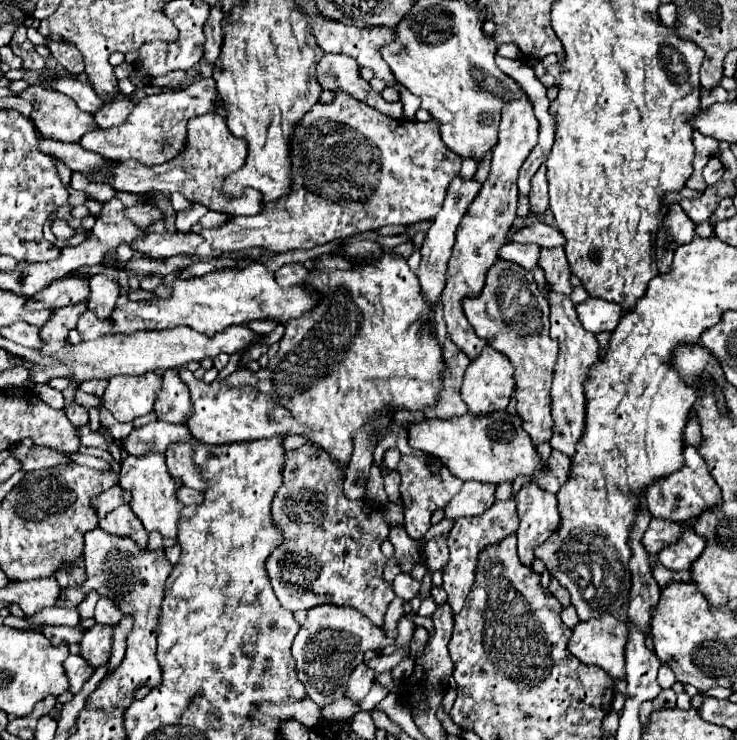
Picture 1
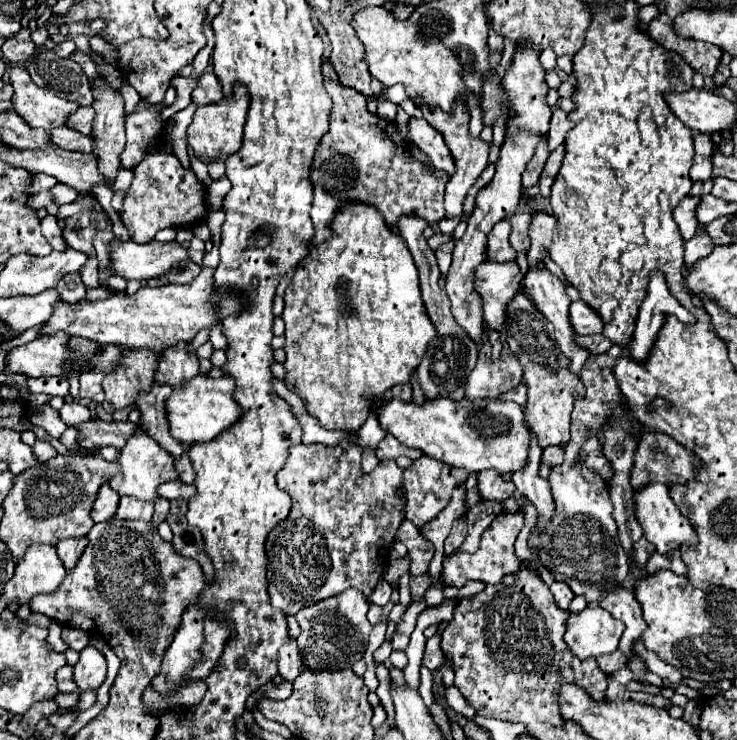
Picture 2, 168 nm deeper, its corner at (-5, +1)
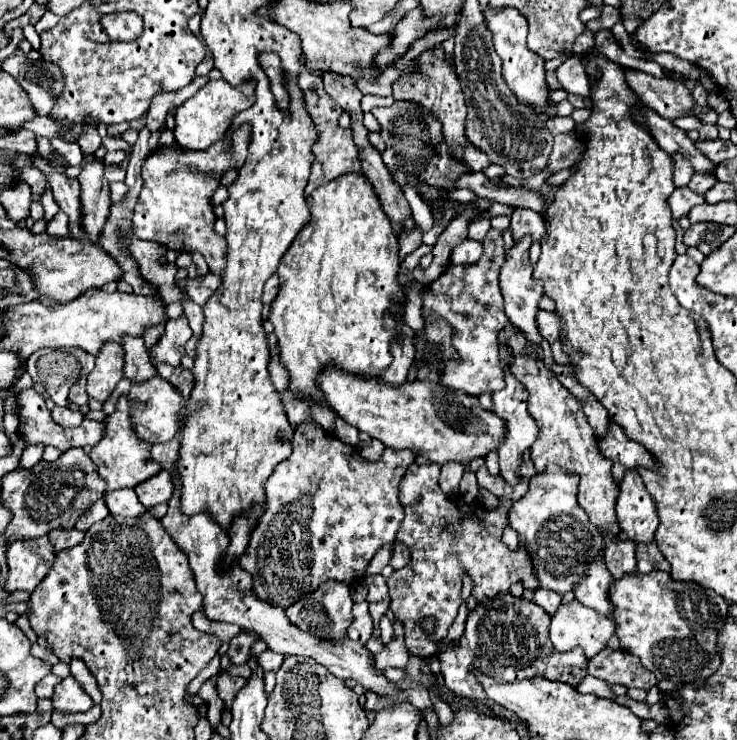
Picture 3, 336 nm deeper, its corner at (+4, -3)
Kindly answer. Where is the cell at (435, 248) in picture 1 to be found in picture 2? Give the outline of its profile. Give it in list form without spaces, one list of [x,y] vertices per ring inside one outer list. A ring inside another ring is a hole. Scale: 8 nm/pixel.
[[[427,107],[423,109],[423,117],[435,125],[437,131],[443,133],[447,147],[451,149],[451,155],[455,159],[455,173],[451,175],[449,183],[447,183],[447,191],[445,191],[445,217],[453,219],[453,217],[461,217],[463,215],[463,201],[467,197],[467,191],[475,185],[475,181],[479,179],[479,175],[485,171],[487,167],[487,157],[489,157],[489,145],[483,143],[481,139],[473,139],[469,135],[469,113],[465,107],[455,107],[455,111],[451,111],[451,115],[447,115],[445,111],[427,111]]]

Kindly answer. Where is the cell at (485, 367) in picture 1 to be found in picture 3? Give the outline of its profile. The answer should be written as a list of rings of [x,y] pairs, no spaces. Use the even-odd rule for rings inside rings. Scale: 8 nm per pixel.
[[[490,229],[482,245],[484,253],[478,263],[448,267],[422,293],[422,315],[438,315],[452,325],[452,347],[460,355],[460,359],[448,359],[444,363],[442,383],[452,389],[462,389],[468,395],[494,393],[504,383],[504,371],[498,359],[498,333],[508,325],[498,287],[498,271],[504,259],[502,231]]]

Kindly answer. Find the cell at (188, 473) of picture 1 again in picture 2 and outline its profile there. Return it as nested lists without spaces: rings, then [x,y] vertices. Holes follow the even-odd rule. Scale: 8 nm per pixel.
[[[155,383],[155,387],[147,395],[139,395],[139,411],[143,415],[141,427],[151,435],[165,451],[169,451],[173,457],[183,455],[183,445],[171,437],[169,433],[169,421],[165,411],[165,401],[171,395],[171,387],[163,387],[161,383]]]

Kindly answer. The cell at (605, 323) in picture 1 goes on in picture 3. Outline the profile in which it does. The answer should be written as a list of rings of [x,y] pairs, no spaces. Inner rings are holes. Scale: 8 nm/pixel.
[[[538,311],[536,315],[536,327],[540,331],[540,335],[548,341],[548,343],[554,343],[558,339],[558,317],[554,313],[548,313],[548,311]]]

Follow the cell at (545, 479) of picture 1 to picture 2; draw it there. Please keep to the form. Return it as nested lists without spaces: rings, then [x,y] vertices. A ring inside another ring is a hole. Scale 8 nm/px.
[[[547,447],[545,451],[543,451],[543,459],[541,459],[541,477],[543,479],[547,479],[549,477],[549,473],[551,473],[551,467],[555,467],[555,465],[559,465],[561,461],[563,461],[563,447]]]

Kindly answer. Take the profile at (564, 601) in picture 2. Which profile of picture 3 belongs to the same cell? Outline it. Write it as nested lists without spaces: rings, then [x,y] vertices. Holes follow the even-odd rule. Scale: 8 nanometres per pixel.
[[[536,589],[536,593],[534,593],[534,599],[532,599],[538,607],[542,607],[548,615],[554,615],[556,613],[556,609],[560,607],[560,603],[562,603],[562,595],[558,595],[558,593],[554,593],[554,591],[548,591],[548,589]]]

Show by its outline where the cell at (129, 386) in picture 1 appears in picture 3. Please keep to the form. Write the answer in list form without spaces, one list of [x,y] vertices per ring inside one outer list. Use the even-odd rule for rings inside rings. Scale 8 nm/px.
[[[104,343],[96,355],[96,365],[88,375],[86,391],[90,397],[98,401],[106,401],[116,383],[122,379],[122,345],[120,343]]]

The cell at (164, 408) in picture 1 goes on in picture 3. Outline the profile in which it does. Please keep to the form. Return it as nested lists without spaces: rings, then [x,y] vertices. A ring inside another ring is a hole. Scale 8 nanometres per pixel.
[[[186,317],[178,319],[168,319],[166,321],[166,331],[162,339],[156,343],[156,347],[150,351],[150,357],[170,363],[174,367],[180,367],[180,359],[184,357],[184,345],[192,337],[192,329],[188,325]]]

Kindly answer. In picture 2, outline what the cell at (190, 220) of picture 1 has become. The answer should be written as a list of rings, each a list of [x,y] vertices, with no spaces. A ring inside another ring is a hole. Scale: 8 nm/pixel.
[[[197,157],[200,161],[206,163],[208,172],[213,181],[216,181],[225,175],[224,161],[217,161],[215,159],[207,159],[206,157]]]

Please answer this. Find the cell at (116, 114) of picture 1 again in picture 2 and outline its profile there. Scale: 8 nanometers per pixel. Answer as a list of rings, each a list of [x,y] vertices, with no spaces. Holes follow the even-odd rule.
[[[79,107],[79,111],[75,111],[75,115],[71,115],[71,123],[67,123],[69,127],[77,129],[77,131],[91,131],[93,129],[93,119],[95,119],[95,111],[93,107]]]

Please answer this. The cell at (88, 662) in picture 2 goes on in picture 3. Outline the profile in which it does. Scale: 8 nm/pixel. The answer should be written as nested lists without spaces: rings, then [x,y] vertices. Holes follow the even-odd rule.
[[[72,677],[62,679],[62,683],[54,687],[54,695],[50,701],[54,711],[58,713],[78,713],[78,711],[88,711],[92,707],[92,699]]]

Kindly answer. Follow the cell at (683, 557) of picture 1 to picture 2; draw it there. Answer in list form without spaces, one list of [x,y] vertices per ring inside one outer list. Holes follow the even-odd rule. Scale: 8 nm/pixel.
[[[651,483],[643,491],[635,493],[635,501],[639,503],[637,515],[639,515],[639,523],[643,523],[643,533],[657,547],[657,553],[669,555],[669,553],[681,549],[681,545],[691,545],[693,547],[693,545],[699,543],[699,539],[695,535],[695,529],[691,527],[687,517],[679,511],[679,507],[673,503],[667,485],[661,485],[661,483],[653,485]]]

